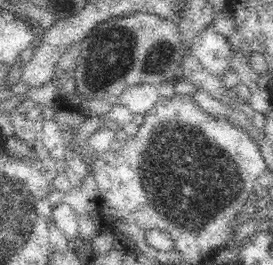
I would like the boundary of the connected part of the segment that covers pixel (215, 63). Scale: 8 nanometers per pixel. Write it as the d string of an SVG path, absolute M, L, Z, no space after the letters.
M212 23L198 35L198 39L194 41L194 47L191 47L191 52L204 69L215 75L224 75L230 67L230 62L228 63L230 47L226 36L222 37Z

